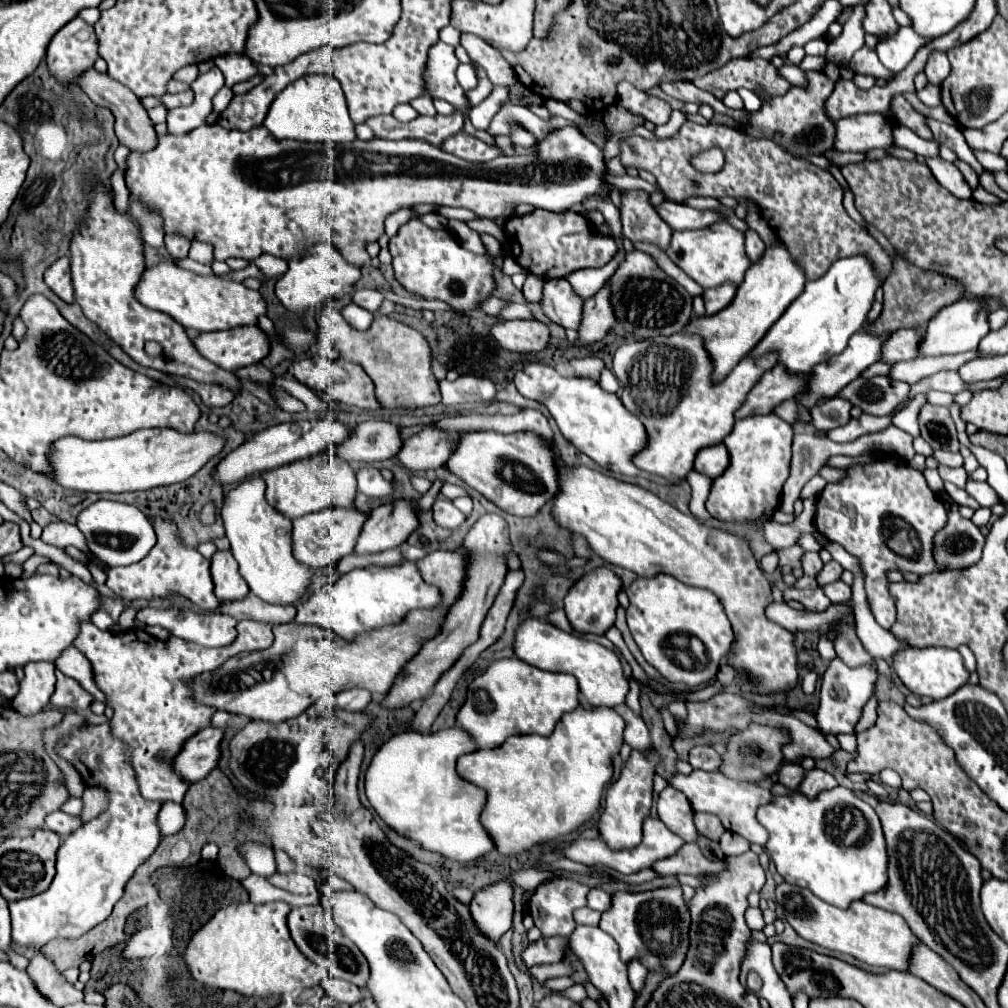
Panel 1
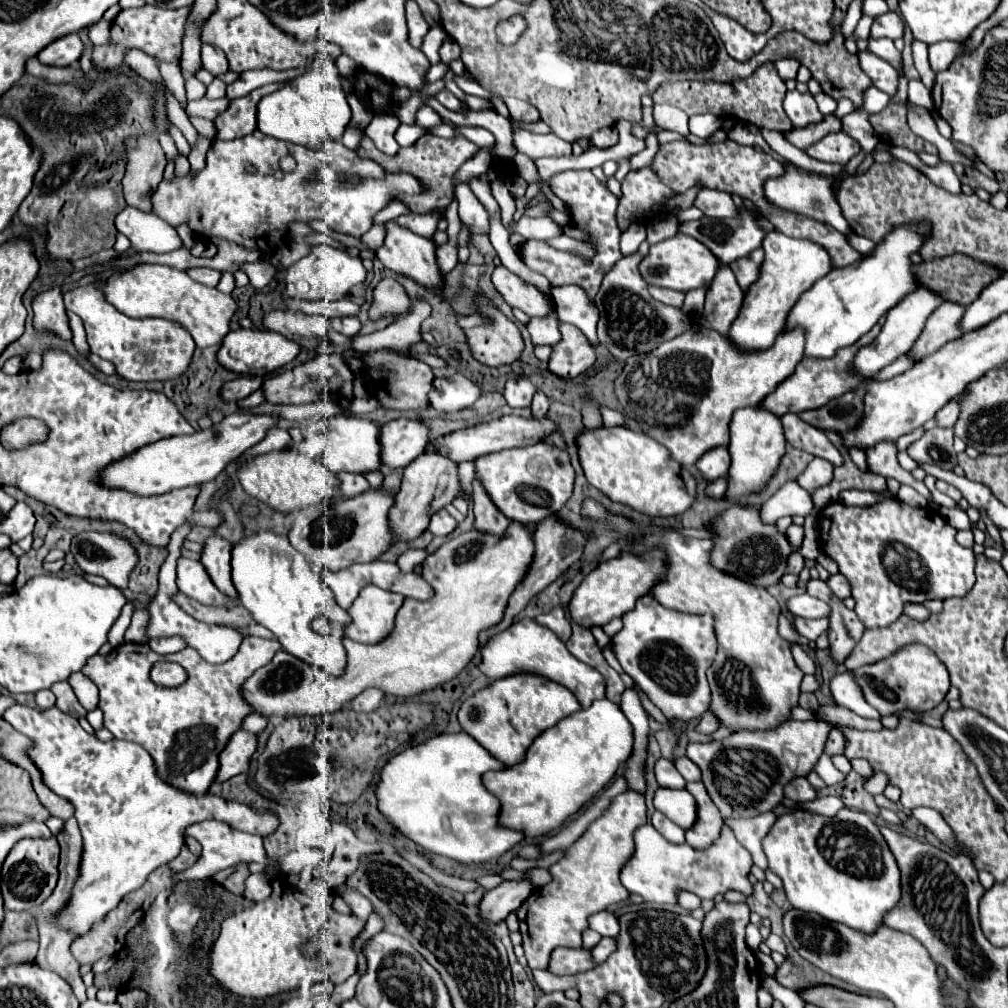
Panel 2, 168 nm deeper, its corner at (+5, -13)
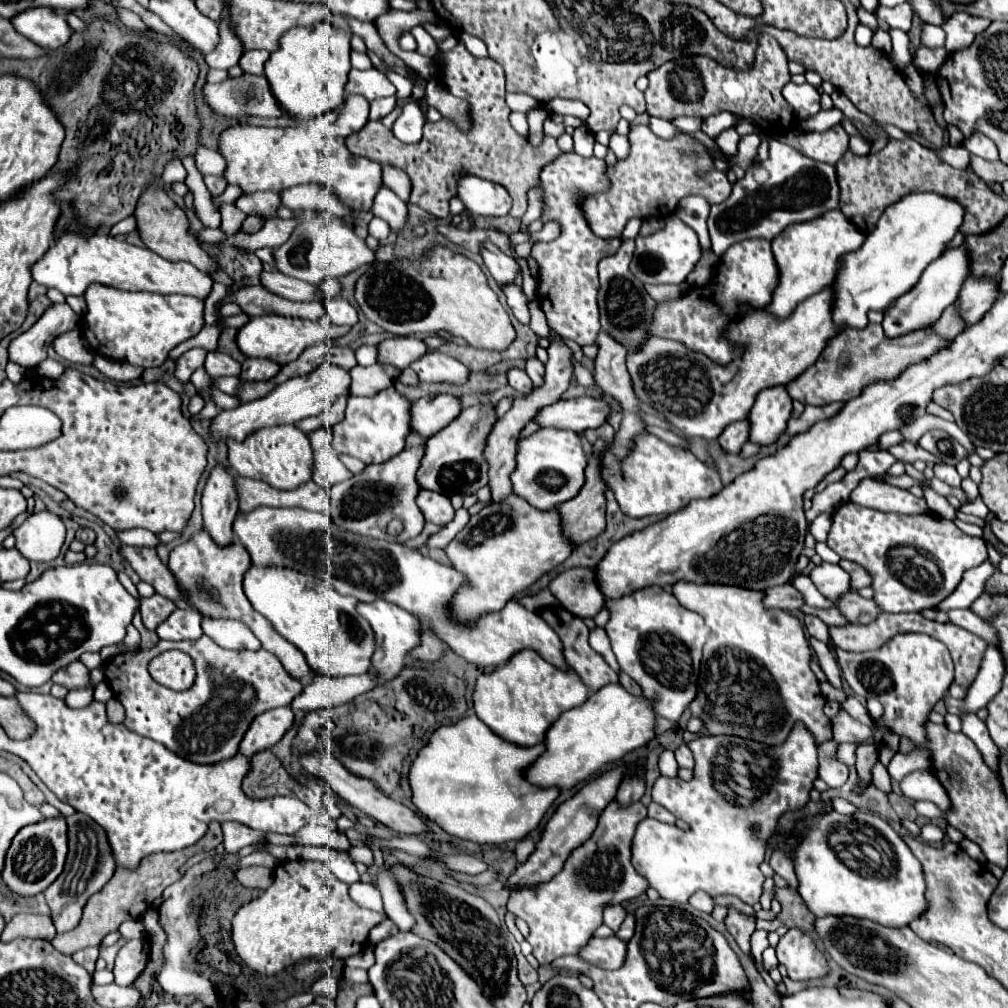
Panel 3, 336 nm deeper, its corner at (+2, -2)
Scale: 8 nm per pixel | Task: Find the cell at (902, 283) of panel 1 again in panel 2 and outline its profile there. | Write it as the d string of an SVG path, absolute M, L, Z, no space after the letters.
M946 255L946 257L938 257L932 261L924 261L920 265L916 265L916 273L920 275L920 285L930 287L932 291L940 291L946 299L958 301L960 305L968 307L978 295L980 291L990 285L996 277L1002 275L1002 271L996 271L996 267L990 267L988 263L976 261L968 255Z

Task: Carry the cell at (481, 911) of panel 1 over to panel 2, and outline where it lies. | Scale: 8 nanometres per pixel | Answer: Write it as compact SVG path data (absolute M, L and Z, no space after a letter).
M530 879L502 881L496 889L484 893L480 901L480 913L484 919L492 923L500 923L512 911L516 911L530 897L532 891L534 891L534 885Z

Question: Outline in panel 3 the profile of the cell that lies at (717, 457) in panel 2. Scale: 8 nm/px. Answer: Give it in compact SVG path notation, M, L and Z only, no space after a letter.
M741 420L741 422L733 422L729 424L721 436L717 438L719 446L723 452L727 454L739 454L741 446L747 442L747 420Z

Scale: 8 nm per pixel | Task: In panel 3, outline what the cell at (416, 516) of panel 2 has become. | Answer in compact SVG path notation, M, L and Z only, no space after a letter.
M471 406L463 410L449 426L431 436L425 444L425 454L417 472L417 484L421 490L453 492L453 494L475 494L481 486L487 486L487 462L483 448L487 434L495 424L493 406Z

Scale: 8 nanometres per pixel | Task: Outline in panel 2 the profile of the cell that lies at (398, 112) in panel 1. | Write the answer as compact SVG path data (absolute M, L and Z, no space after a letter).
M400 125L396 131L396 141L400 147L408 147L414 145L426 131L420 129L418 125Z

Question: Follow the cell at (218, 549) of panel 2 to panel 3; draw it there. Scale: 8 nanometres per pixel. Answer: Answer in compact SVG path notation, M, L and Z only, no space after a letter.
M215 466L203 488L203 520L205 530L219 546L235 542L233 522L237 516L237 494L233 476L223 468Z

